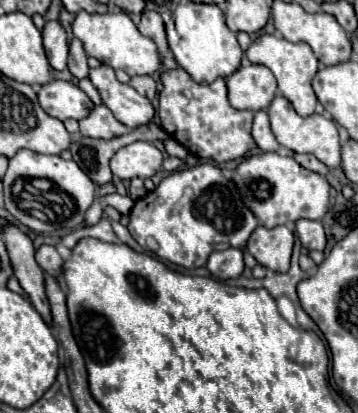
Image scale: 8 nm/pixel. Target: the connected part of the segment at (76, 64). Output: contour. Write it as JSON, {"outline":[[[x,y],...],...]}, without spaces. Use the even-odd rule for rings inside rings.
{"outline":[[[72,39],[70,43],[70,57],[68,57],[68,69],[76,79],[86,79],[88,77],[88,63],[86,63],[88,55],[82,49],[82,43],[78,39]]]}

